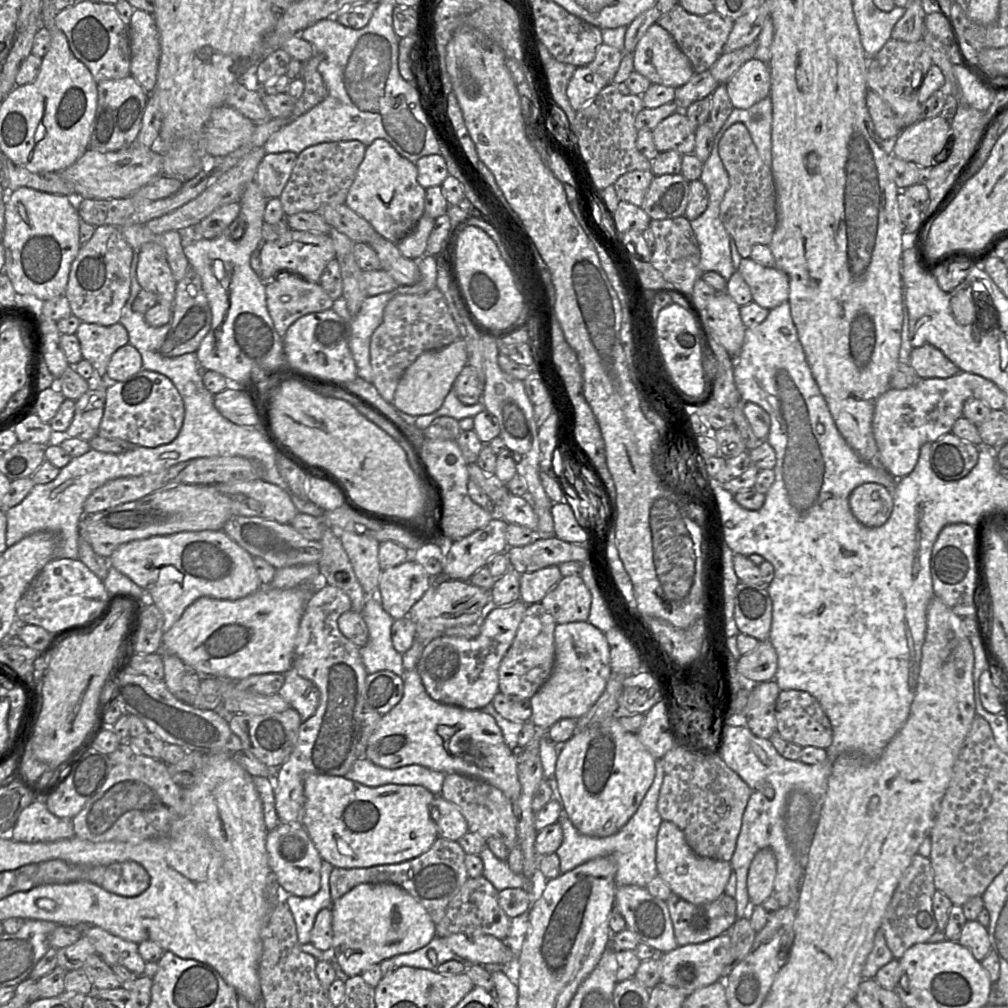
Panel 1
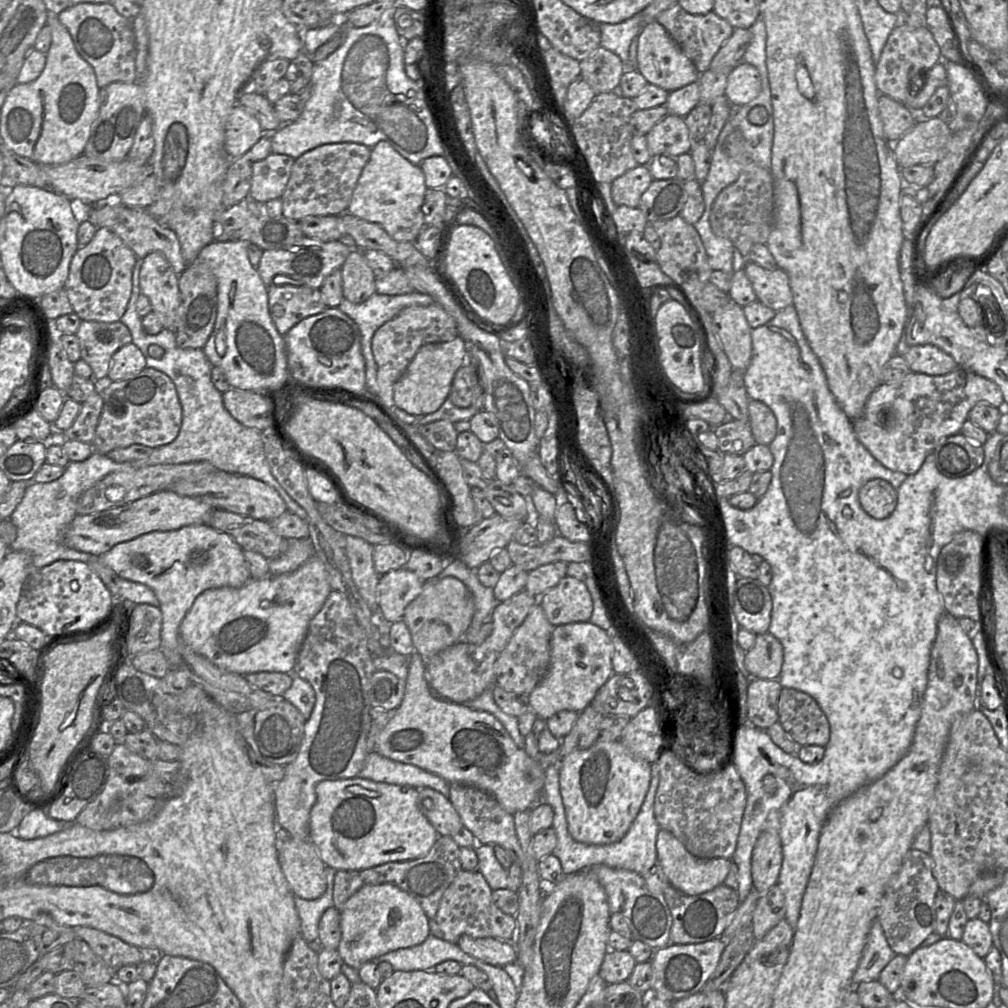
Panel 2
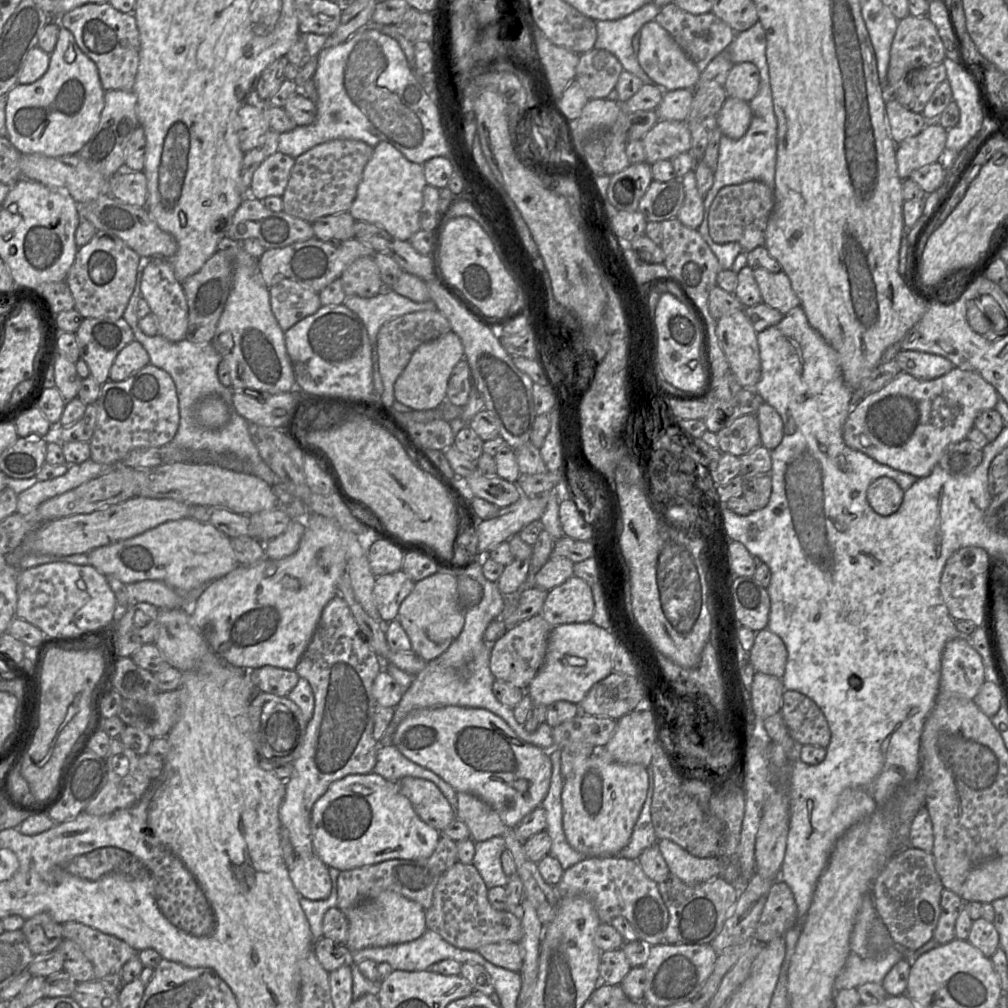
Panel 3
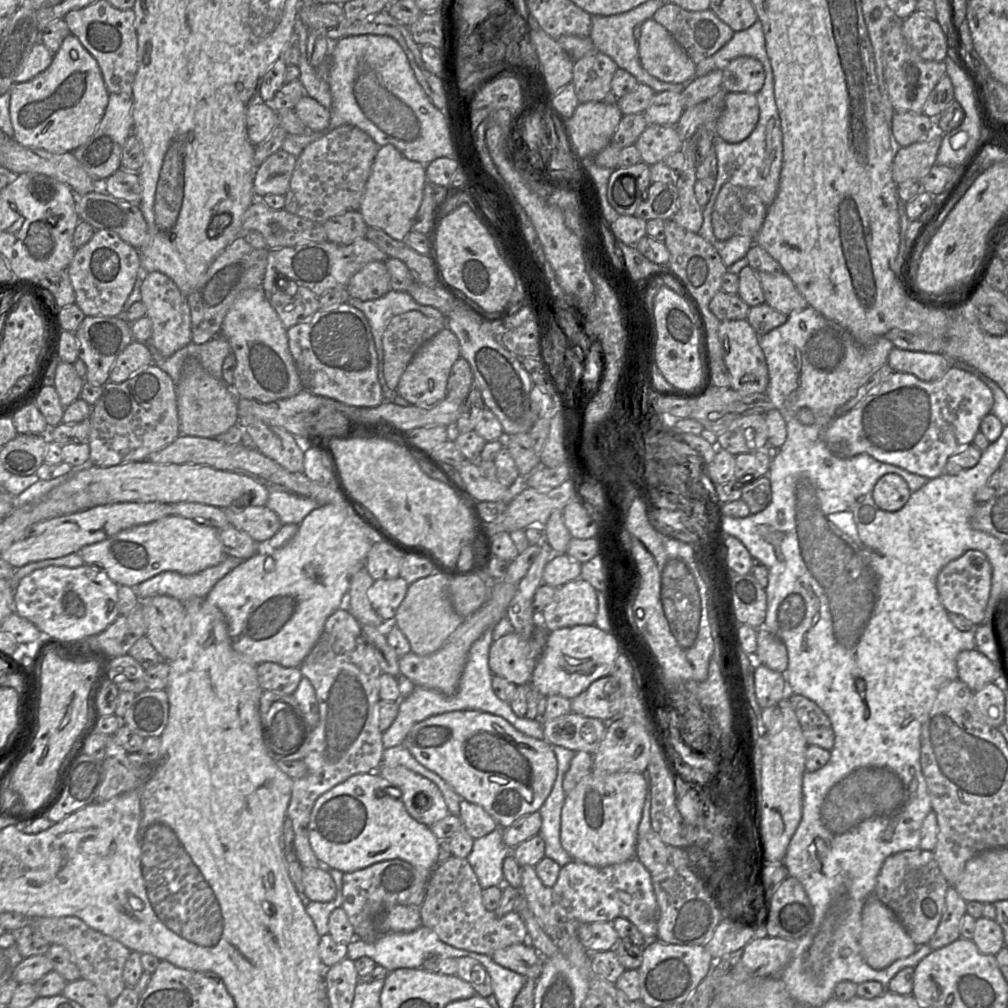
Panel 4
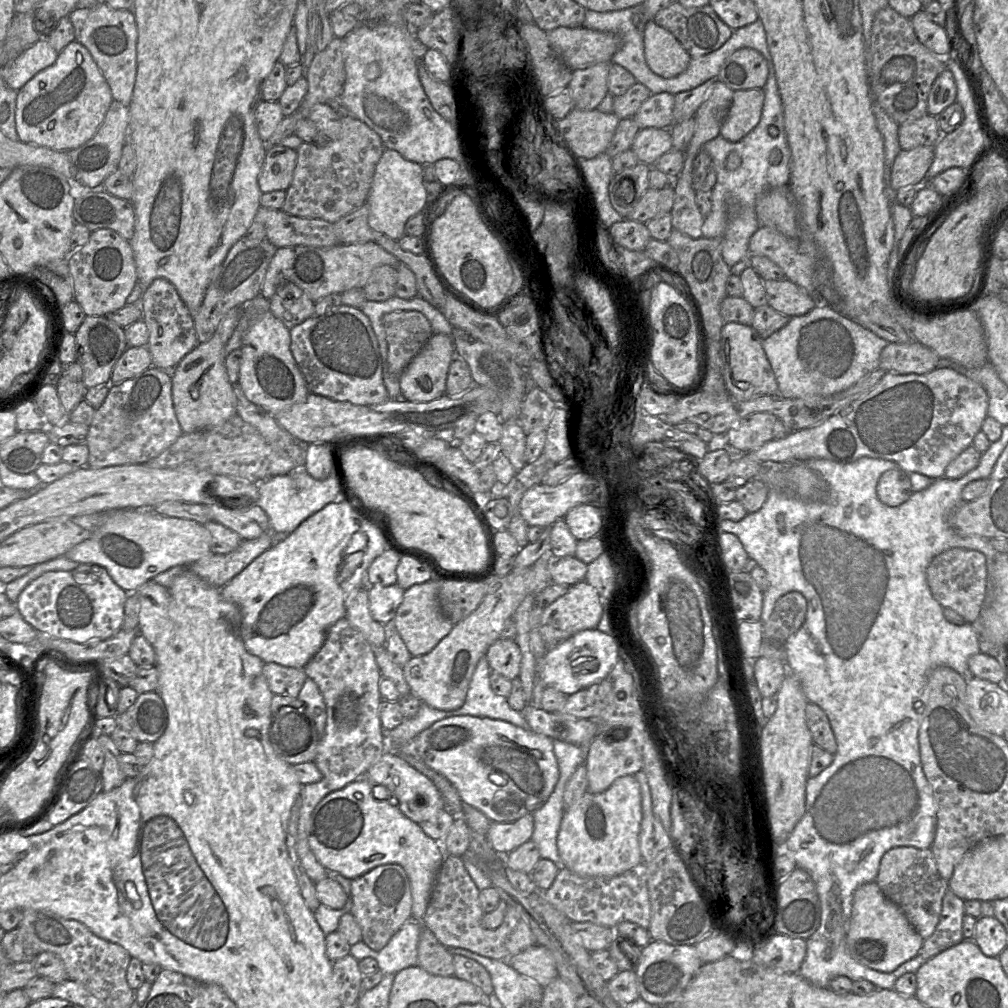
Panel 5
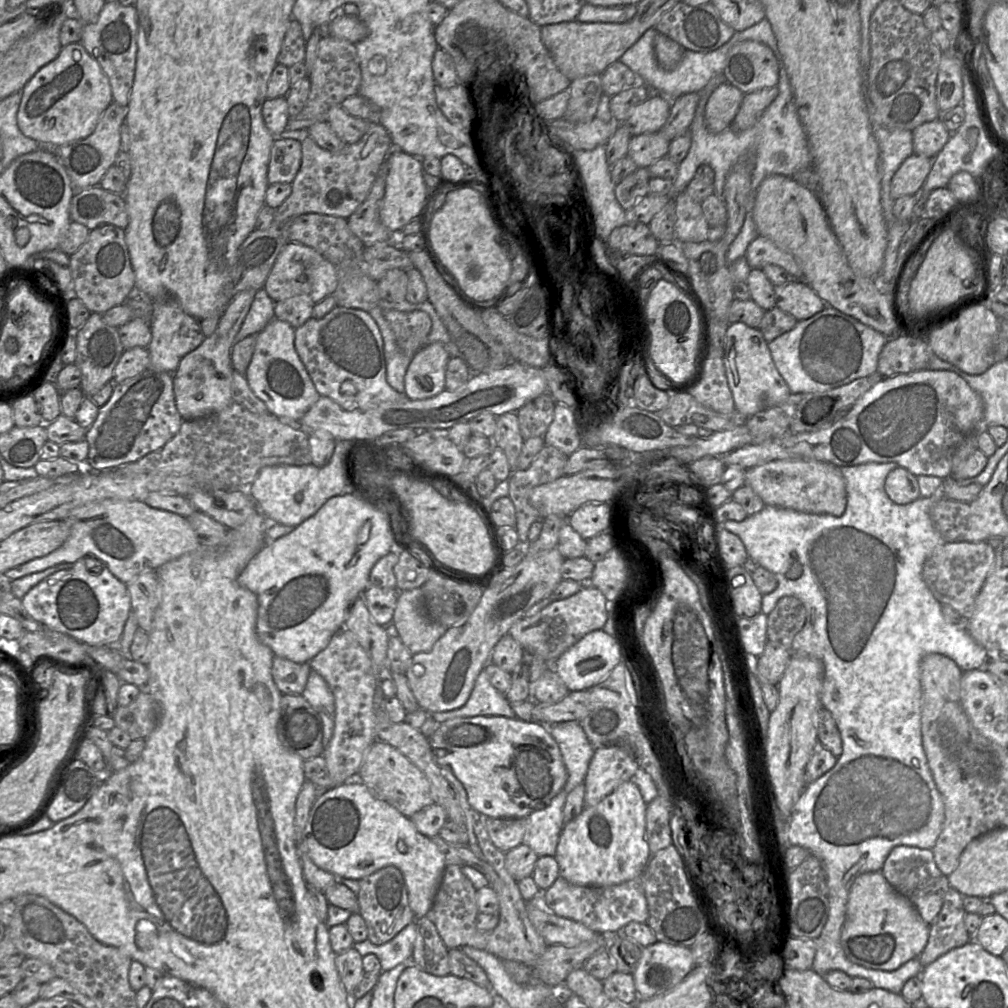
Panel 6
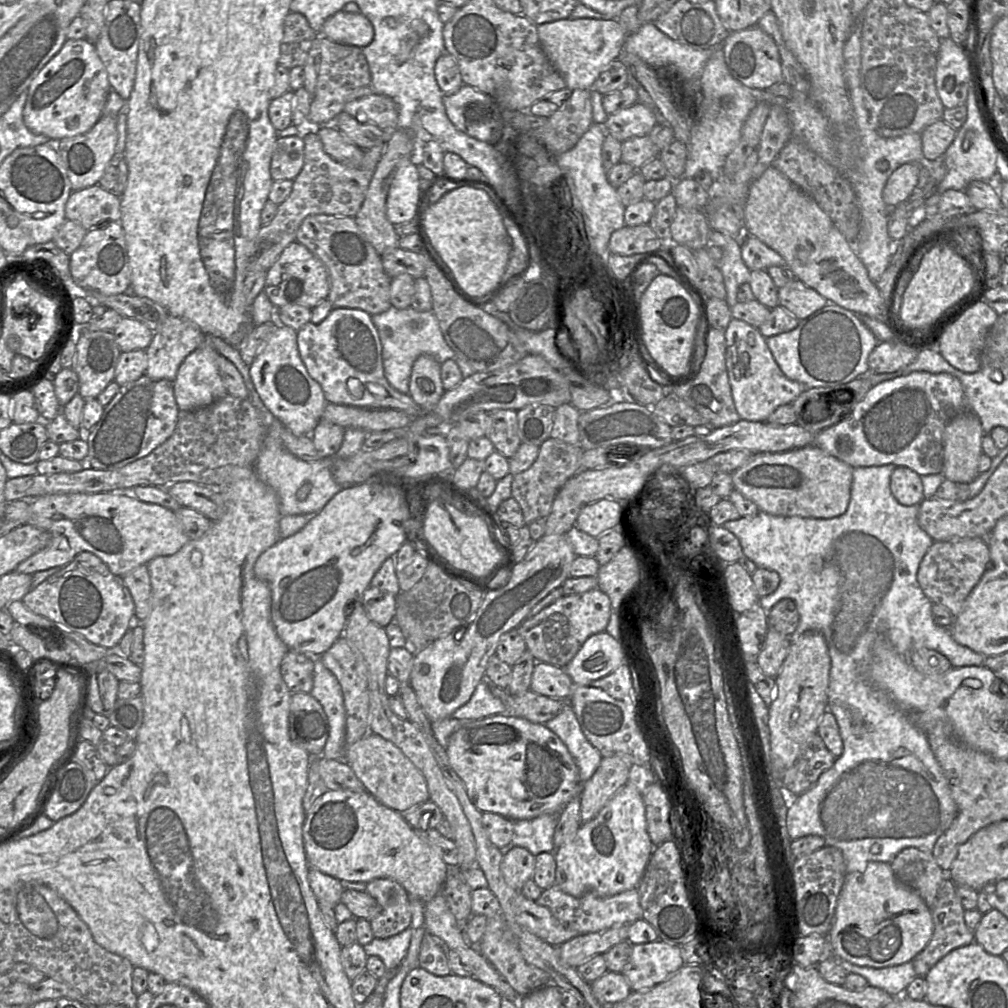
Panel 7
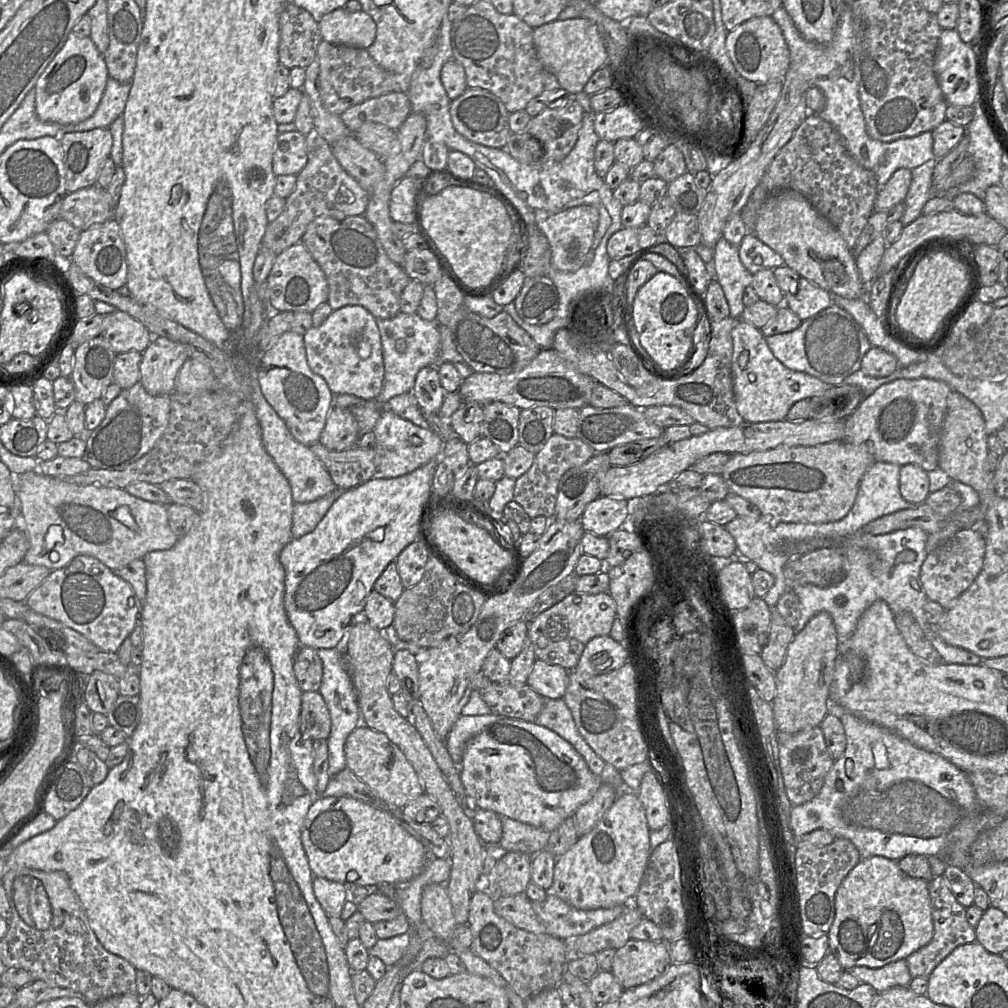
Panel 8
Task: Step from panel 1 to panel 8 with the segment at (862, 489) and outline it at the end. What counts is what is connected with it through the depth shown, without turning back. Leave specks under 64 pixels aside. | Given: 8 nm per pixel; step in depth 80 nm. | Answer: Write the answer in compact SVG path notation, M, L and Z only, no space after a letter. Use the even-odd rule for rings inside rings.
M905 464L899 472L899 489L902 497L913 504L925 502L929 491L929 477L916 464Z

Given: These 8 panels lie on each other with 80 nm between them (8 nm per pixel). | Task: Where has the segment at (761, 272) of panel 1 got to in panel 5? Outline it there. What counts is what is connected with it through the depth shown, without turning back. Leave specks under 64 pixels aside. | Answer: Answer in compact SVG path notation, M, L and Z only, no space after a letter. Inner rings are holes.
M787 278L784 280L763 280L767 305L788 317L802 316L817 304L815 295L810 295Z

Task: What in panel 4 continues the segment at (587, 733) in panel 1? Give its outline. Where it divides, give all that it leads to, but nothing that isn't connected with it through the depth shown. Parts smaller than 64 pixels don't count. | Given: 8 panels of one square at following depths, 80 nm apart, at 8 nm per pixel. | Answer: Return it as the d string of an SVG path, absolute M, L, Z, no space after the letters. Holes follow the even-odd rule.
M590 772L565 796L560 825L563 849L573 861L595 867L620 864L634 858L645 796L646 781L642 773Z

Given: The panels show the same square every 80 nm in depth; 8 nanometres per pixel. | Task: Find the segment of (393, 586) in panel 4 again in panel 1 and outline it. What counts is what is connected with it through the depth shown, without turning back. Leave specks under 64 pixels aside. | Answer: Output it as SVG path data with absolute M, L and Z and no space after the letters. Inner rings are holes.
M413 560L383 570L379 580L378 601L394 619L408 616L411 607L430 587L430 576Z

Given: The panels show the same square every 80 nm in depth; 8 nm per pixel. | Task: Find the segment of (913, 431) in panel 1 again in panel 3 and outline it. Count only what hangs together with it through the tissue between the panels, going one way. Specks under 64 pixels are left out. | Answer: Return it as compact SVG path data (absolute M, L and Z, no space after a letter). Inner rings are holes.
M954 367L947 374L928 381L919 380L912 375L901 371L883 388L876 392L870 393L857 404L853 405L843 426L843 439L845 444L851 449L863 452L881 464L887 465L901 472L911 474L917 478L922 478L931 473L932 469L938 464L944 449L949 444L956 443L967 438L969 431L974 427L976 417L980 413L986 410L995 409L998 399L999 393L993 385L986 381L979 373L974 371L962 370L958 367Z

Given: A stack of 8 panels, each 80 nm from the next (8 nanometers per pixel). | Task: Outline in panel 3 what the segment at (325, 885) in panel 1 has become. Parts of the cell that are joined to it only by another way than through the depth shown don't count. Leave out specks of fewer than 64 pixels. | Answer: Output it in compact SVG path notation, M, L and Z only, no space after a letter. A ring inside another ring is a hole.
M328 867L328 871L332 881L331 893L328 898L319 901L300 898L300 905L309 922L314 941L323 937L323 917L326 911L337 905L337 879L341 871L333 867Z

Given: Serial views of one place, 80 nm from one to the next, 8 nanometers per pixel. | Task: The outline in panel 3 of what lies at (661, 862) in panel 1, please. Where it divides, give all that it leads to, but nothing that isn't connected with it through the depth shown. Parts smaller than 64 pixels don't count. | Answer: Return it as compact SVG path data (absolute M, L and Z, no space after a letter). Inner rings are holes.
M668 839L658 840L659 850L671 874L686 884L706 882L723 871L723 861L718 857L698 858Z

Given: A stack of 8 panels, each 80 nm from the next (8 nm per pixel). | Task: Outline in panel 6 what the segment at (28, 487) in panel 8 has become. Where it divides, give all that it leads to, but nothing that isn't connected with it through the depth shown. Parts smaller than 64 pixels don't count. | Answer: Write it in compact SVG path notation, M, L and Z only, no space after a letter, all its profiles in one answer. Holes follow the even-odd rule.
M105 499L73 509L68 519L70 535L61 547L46 556L6 571L2 576L4 581L13 581L61 563L75 563L87 555L93 555L101 560L115 577L128 584L144 571L156 571L166 562L201 548L197 535L187 518L173 512L152 508L144 501Z

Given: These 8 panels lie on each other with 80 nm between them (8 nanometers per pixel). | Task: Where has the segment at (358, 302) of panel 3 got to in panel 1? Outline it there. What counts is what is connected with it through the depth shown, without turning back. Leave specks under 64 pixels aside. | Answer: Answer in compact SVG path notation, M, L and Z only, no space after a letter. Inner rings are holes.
M394 290L376 296L368 296L355 316L350 315L342 296L333 301L332 310L349 322L351 327L349 348L356 364L357 375L369 383L373 382L370 363L371 336L382 323L384 309L393 297L395 297Z

